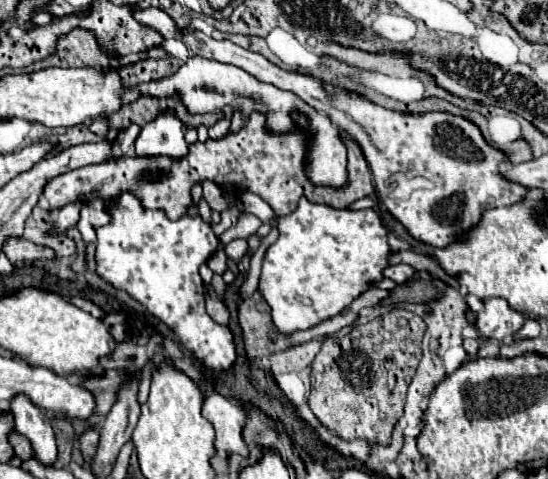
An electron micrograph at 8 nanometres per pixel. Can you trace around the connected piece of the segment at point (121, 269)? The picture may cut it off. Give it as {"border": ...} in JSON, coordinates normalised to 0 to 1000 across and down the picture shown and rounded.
{"border":[[[217,405],[217,413],[210,413],[210,430],[192,430],[192,443],[203,451],[203,463],[188,476],[173,476],[173,547],[181,580],[203,593],[206,601],[232,610],[239,622],[257,630],[276,660],[305,676],[327,706],[330,722],[338,722],[378,772],[418,772],[432,747],[425,697],[414,681],[389,672],[374,651],[374,605],[363,576],[363,555],[374,551],[378,539],[396,522],[396,497],[389,489],[385,468],[374,463],[367,451],[345,451],[341,443],[327,459],[308,459],[297,438],[265,438],[254,413],[246,413],[246,405]]]}

